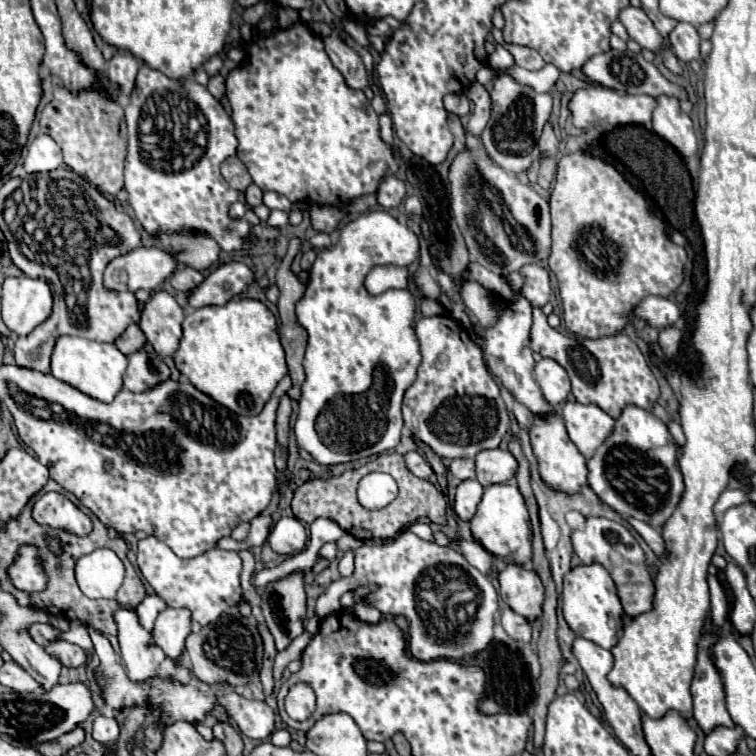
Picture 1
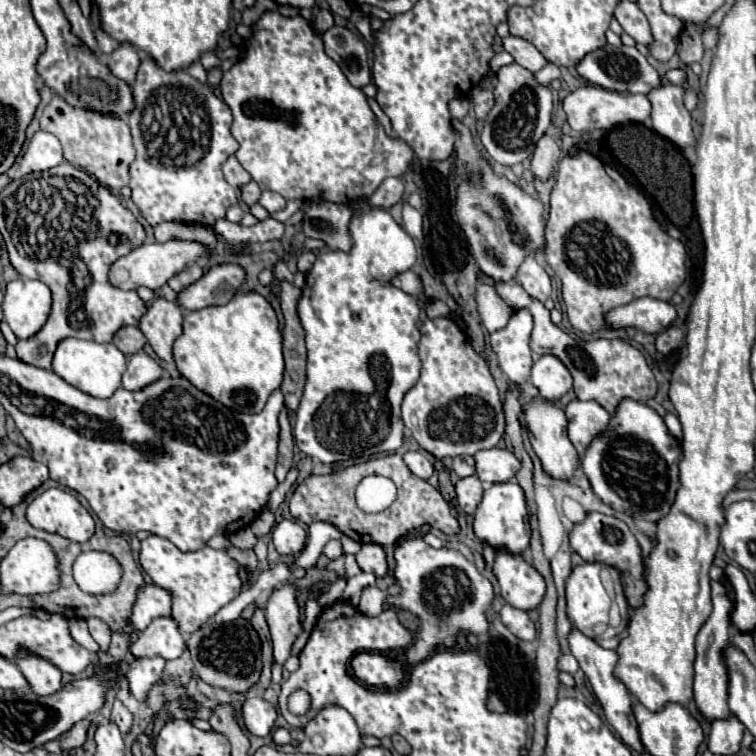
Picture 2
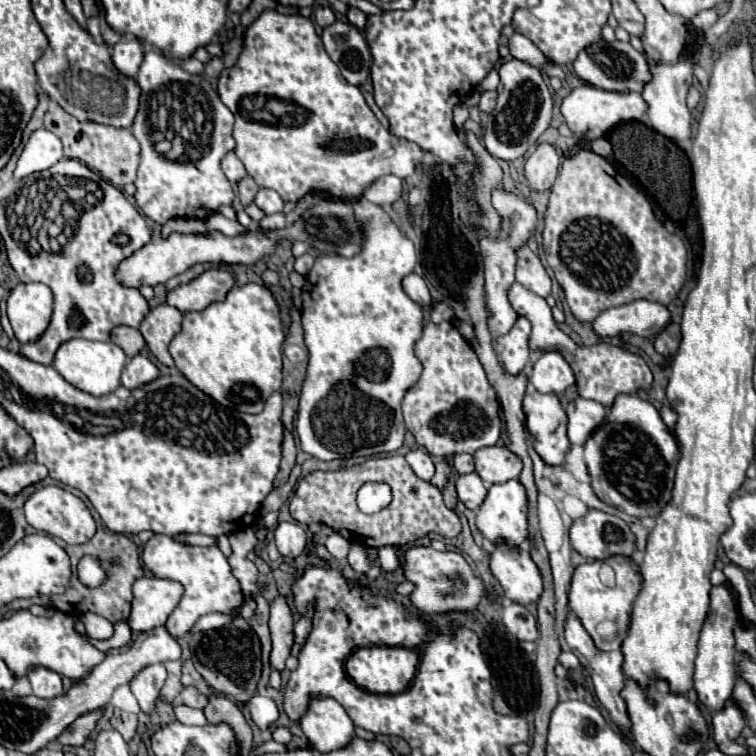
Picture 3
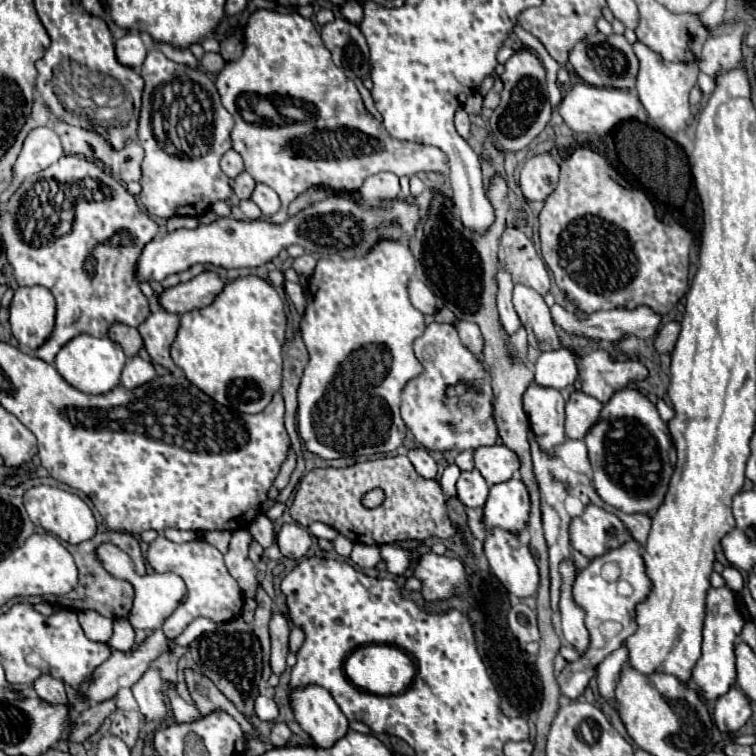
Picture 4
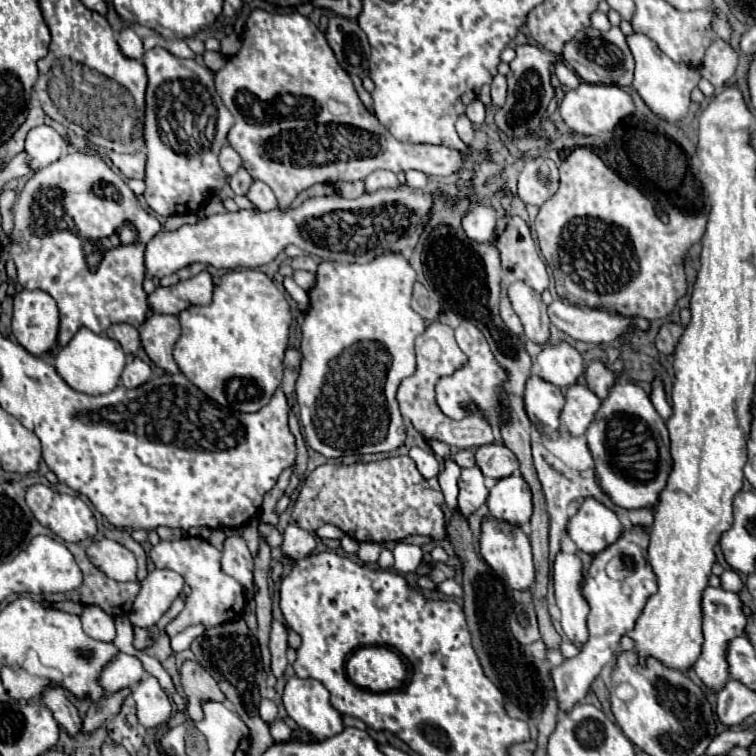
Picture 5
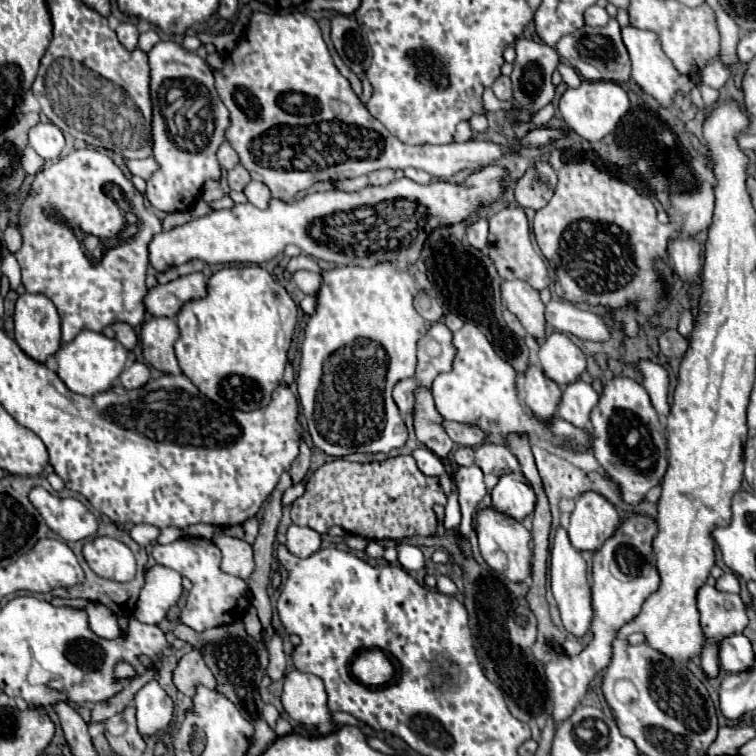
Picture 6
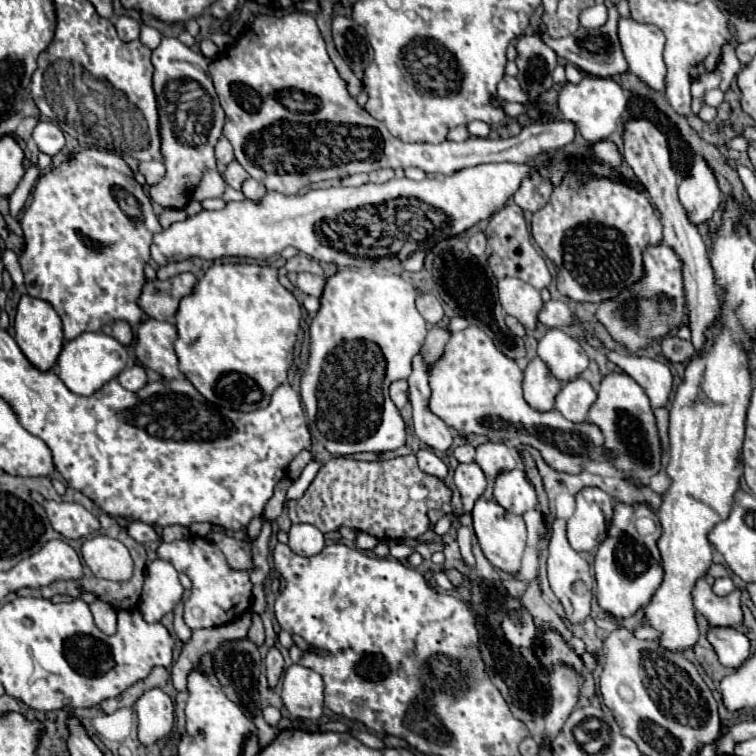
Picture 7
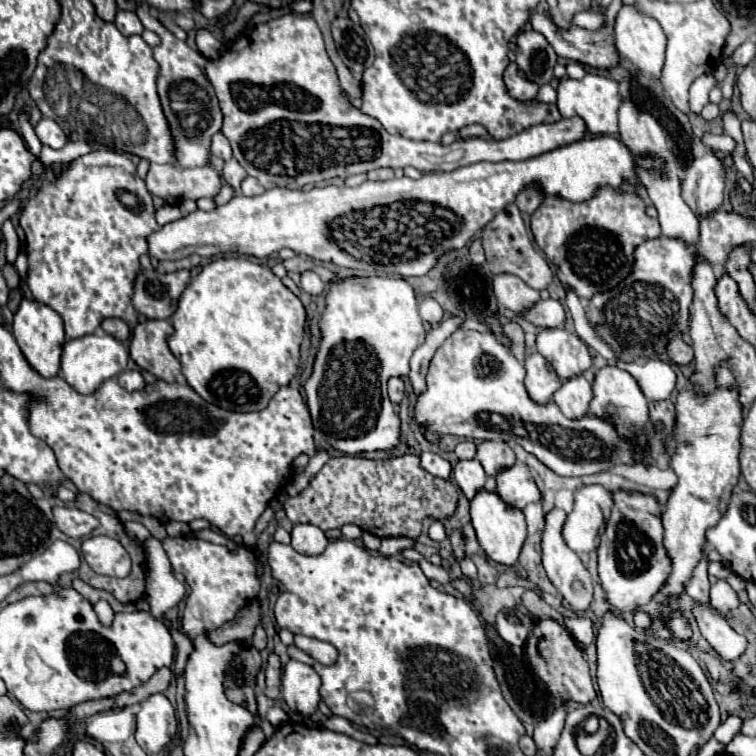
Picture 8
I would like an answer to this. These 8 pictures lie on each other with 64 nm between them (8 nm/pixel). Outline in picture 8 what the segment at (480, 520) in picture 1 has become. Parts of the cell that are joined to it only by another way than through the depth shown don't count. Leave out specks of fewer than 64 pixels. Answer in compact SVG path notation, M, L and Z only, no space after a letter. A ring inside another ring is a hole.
M514 464L496 476L496 494L516 510L524 510L528 504L540 502L540 490L530 468L524 464Z

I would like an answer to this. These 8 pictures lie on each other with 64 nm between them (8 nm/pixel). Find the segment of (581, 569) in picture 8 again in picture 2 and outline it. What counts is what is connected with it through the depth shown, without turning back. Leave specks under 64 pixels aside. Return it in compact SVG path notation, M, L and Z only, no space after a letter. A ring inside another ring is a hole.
M572 630L570 636L568 636L568 644L570 644L570 650L574 654L574 658L578 660L580 668L584 670L586 678L590 680L590 686L598 698L598 702L602 704L602 710L606 714L606 720L608 724L616 730L616 734L622 738L622 742L636 750L638 754L644 752L644 746L642 746L642 740L640 740L640 732L638 732L638 724L636 724L636 718L632 714L632 696L628 692L628 688L620 682L620 680L614 680L614 664L618 662L618 654L614 650L606 650L602 646L598 646L594 640L586 638L582 632L578 630Z

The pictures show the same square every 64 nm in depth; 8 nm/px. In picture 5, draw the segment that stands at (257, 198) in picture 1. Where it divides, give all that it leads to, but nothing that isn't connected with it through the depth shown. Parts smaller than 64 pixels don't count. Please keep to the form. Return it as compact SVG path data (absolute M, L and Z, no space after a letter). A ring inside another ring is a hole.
M240 168L234 176L230 176L230 186L232 186L232 190L234 190L234 194L238 194L238 196L246 196L246 192L248 192L248 188L252 186L252 176L244 170L244 168Z

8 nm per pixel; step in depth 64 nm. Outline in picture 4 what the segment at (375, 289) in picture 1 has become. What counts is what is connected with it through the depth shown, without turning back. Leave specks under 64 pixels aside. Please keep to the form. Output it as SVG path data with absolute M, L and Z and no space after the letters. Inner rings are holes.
M412 278L408 282L408 296L410 302L422 312L422 314L434 314L438 308L438 300L436 296L426 288L424 282L420 282L418 278Z

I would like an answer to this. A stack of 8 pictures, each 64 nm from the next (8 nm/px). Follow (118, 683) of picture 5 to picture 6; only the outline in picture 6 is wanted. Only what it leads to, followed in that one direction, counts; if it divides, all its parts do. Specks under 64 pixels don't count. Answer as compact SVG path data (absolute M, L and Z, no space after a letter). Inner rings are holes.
M120 660L118 664L116 664L116 668L114 668L114 680L118 680L118 682L124 682L124 680L134 680L138 676L138 672L136 672L136 668L132 666L132 664L128 664L128 662L124 662L124 660Z

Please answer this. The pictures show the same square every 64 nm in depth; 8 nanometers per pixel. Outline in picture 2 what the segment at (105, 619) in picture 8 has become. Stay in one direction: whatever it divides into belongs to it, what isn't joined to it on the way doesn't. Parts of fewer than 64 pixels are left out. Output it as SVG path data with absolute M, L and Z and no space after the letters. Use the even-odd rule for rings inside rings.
M90 618L90 620L86 620L86 622L88 622L88 630L90 630L92 638L96 640L96 644L100 646L100 650L106 652L108 646L110 646L110 630L106 628L106 624L102 624L102 620Z

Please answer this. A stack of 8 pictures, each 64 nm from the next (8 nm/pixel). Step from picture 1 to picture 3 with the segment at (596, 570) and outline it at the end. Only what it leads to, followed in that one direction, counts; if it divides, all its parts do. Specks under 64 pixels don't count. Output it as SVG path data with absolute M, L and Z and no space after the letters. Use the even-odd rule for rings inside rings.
M612 556L608 558L608 566L616 572L616 584L614 588L608 588L606 584L600 582L600 560L586 562L578 566L572 574L570 582L570 592L568 592L568 606L570 612L582 622L586 632L592 636L596 646L600 650L620 650L622 640L626 638L626 632L630 628L630 604L638 596L638 588L642 588L642 578L638 572L638 564L632 558L626 556ZM610 626L610 628L608 628Z

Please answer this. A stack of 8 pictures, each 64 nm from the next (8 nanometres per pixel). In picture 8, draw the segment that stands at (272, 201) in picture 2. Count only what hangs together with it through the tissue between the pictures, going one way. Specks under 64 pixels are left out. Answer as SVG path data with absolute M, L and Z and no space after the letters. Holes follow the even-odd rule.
M252 176L244 178L242 188L240 188L240 192L242 192L244 196L258 196L258 194L262 194L264 190L266 190L266 188L262 188L262 184L258 184L258 180L254 180Z

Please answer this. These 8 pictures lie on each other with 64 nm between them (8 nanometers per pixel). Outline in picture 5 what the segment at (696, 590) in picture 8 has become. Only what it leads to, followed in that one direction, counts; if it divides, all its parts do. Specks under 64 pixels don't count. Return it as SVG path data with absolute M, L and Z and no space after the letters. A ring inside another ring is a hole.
M708 586L704 590L704 598L702 598L702 612L704 612L704 646L702 646L702 654L698 658L698 662L694 664L694 670L698 674L698 678L704 682L704 686L712 692L720 692L724 688L724 684L730 678L728 672L728 660L726 660L726 652L728 652L728 642L736 636L744 634L744 626L746 626L746 616L742 612L742 602L738 598L738 594L722 590L722 588L712 588Z

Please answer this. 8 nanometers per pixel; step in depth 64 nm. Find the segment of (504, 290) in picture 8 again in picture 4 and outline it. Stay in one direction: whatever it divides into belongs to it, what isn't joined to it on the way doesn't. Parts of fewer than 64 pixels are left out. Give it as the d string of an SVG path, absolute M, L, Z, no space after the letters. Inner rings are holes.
M516 284L512 302L522 324L526 324L530 346L538 350L552 350L552 348L564 346L552 322L550 308L546 306L544 298L538 292L534 292L532 288L526 288L524 284Z

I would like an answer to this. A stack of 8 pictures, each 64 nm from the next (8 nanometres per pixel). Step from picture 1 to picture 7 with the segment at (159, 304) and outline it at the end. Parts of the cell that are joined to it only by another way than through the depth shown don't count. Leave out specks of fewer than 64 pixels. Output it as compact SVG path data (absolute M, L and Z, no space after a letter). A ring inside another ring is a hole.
M154 318L144 320L136 336L136 356L140 364L152 368L166 380L178 378L180 368L172 346L176 336L176 326L172 322L160 322Z

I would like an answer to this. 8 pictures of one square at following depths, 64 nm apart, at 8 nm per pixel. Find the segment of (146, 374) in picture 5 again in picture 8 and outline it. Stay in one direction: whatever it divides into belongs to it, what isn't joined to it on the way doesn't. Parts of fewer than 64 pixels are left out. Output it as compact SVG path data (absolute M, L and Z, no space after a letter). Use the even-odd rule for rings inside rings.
M124 370L118 374L118 384L122 384L122 388L126 388L128 392L136 392L136 390L142 390L146 386L142 374L138 370Z

